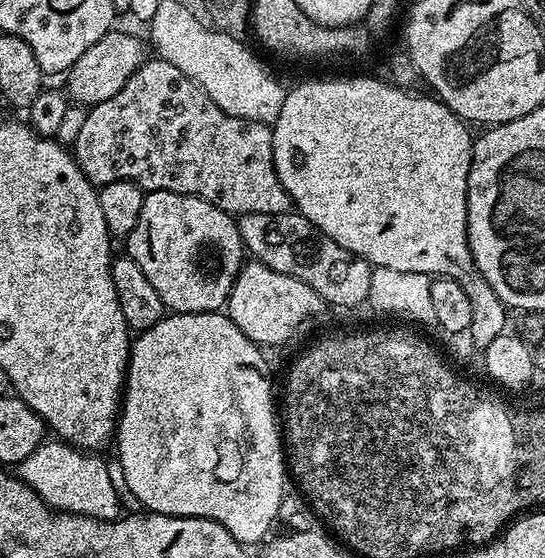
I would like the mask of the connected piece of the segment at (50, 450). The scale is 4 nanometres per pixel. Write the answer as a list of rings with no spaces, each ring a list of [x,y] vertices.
[[[65,441],[43,442],[32,454],[17,464],[23,483],[53,507],[74,515],[92,516],[99,522],[115,522],[122,513],[120,497],[105,461],[97,452],[73,447]]]

